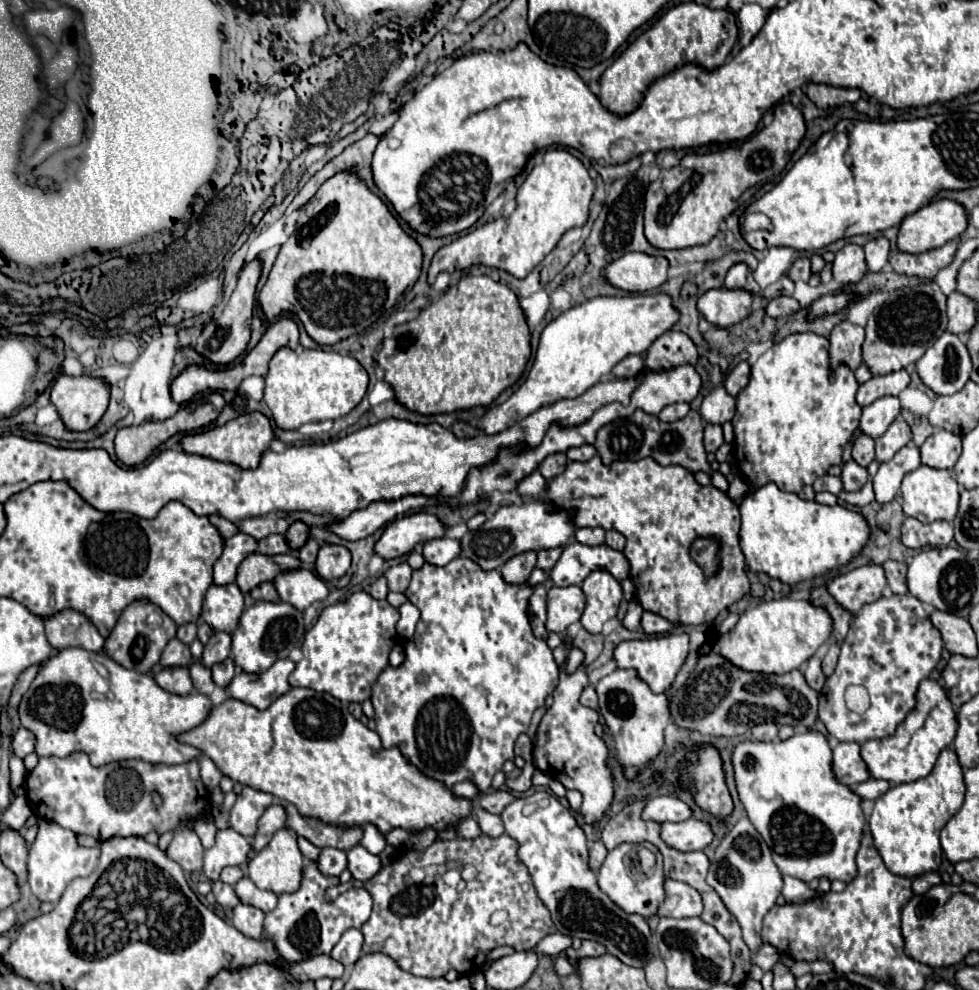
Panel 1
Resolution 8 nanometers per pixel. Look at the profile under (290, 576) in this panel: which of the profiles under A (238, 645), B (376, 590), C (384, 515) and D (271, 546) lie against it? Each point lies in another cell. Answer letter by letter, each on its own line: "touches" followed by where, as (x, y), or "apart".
A: touches (291, 604)
B: apart
C: apart
D: apart

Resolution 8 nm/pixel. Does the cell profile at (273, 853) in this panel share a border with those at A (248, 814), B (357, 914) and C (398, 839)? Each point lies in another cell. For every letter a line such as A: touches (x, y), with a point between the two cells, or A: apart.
A: apart
B: touches (299, 883)
C: apart

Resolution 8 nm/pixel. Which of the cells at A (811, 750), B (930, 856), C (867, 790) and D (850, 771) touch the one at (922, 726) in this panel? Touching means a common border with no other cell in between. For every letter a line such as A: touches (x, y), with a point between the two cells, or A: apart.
A: apart
B: touches (922, 776)
C: touches (882, 779)
D: touches (864, 762)

